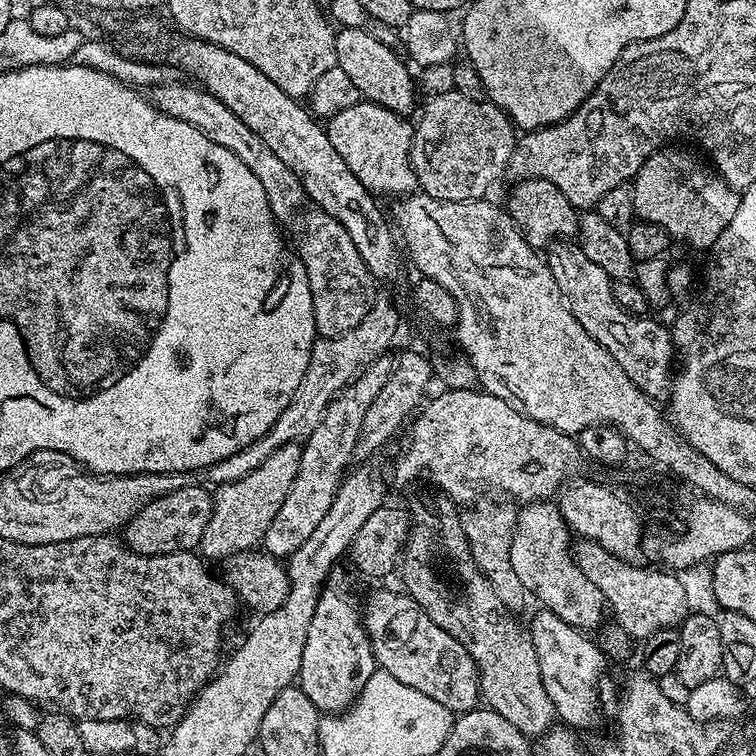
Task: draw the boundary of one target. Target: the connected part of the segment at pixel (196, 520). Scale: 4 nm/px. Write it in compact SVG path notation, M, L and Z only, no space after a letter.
M186 482L178 490L162 498L154 498L154 502L147 504L131 522L124 525L122 529L124 543L138 554L147 556L193 551L199 545L206 530L206 522L210 522L212 513L213 493L207 487L204 488Z

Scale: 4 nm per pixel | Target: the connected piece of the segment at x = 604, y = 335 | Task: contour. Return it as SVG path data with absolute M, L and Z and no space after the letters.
M556 242L547 249L546 263L554 274L554 282L558 282L558 290L568 302L568 309L578 318L582 330L590 334L605 348L626 370L626 378L638 386L646 395L660 398L670 388L674 375L674 349L672 334L656 320L648 320L647 315L635 316L627 312L614 298L613 279L595 262L590 262L576 242Z

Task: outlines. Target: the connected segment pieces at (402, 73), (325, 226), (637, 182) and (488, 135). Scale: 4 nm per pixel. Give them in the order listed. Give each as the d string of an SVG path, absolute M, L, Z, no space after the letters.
M340 28L336 32L336 67L358 86L361 97L365 101L386 106L386 110L394 110L398 115L407 117L408 111L416 104L418 84L408 73L406 65L400 61L397 49L390 44L383 44L375 31L368 28Z
M308 206L297 211L291 224L296 231L295 255L302 262L310 282L317 333L320 336L341 336L346 334L346 330L354 330L354 326L362 322L374 299L374 278L366 262L362 262L362 254L358 254L342 222L320 208Z
M665 146L659 148L638 170L638 174L631 181L632 197L634 198L635 219L654 222L662 226L673 240L680 240L688 245L689 249L704 248L711 249L714 242L718 242L718 234L730 226L730 218L740 205L740 192L729 186L720 176L719 172L713 170L707 163L699 164L688 152L683 152L680 148Z
M451 91L427 97L428 105L412 129L412 165L419 191L436 200L479 200L489 195L492 183L507 173L508 163L516 149L518 129L498 105L466 98L466 94Z

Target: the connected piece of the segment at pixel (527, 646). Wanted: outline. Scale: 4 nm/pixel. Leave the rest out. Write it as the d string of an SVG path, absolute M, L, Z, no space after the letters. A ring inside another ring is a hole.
M431 494L416 500L410 507L410 527L408 541L404 543L402 559L398 565L398 573L404 579L403 591L412 597L426 614L446 634L458 638L462 646L466 646L466 654L474 658L476 669L480 672L480 694L483 703L492 708L510 726L515 726L526 737L539 738L553 727L557 719L554 706L550 702L550 694L542 686L542 670L538 670L538 654L534 654L531 631L520 629L520 624L515 620L513 613L505 608L504 603L498 598L494 586L478 570L470 542L466 538L466 530L457 505L443 494Z

